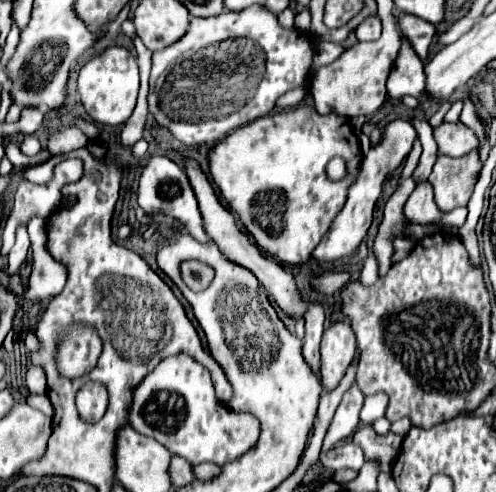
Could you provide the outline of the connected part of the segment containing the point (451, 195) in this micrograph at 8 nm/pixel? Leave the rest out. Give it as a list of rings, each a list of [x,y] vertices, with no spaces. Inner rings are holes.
[[[476,150],[462,158],[440,156],[428,182],[434,188],[434,202],[440,212],[450,212],[458,206],[466,206],[472,196],[476,176],[480,170],[480,156]]]

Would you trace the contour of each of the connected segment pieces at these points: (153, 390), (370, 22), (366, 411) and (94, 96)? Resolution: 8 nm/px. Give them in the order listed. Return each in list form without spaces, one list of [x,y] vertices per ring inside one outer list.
[[[186,354],[164,358],[134,388],[128,422],[144,436],[152,436],[172,454],[186,458],[192,466],[202,462],[228,464],[240,458],[258,440],[258,420],[252,414],[230,412],[214,396],[210,372]]]
[[[368,16],[358,28],[356,28],[356,38],[360,42],[368,42],[368,40],[378,40],[382,32],[382,24],[378,16]]]
[[[384,392],[368,396],[364,400],[364,406],[362,406],[362,412],[360,412],[360,420],[364,424],[372,424],[374,420],[382,418],[384,412],[386,412],[386,404],[388,404],[388,396]]]
[[[108,46],[104,52],[96,54],[92,60],[88,60],[82,66],[78,76],[80,100],[88,116],[96,124],[108,124],[108,126],[124,124],[136,106],[138,86],[140,86],[140,80],[138,80],[136,58],[122,46]]]

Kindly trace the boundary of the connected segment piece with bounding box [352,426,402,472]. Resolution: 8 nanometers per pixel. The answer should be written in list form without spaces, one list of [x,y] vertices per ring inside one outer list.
[[[362,426],[354,432],[352,438],[354,444],[358,444],[364,450],[366,460],[378,460],[382,472],[392,470],[392,462],[396,460],[400,446],[402,446],[402,436],[396,434],[386,434],[380,436],[376,434],[370,426]]]

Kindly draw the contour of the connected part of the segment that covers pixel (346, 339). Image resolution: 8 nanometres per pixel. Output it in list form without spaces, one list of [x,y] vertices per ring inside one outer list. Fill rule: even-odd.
[[[334,322],[324,330],[320,344],[320,378],[326,390],[334,390],[350,366],[356,350],[356,336],[350,324]]]

